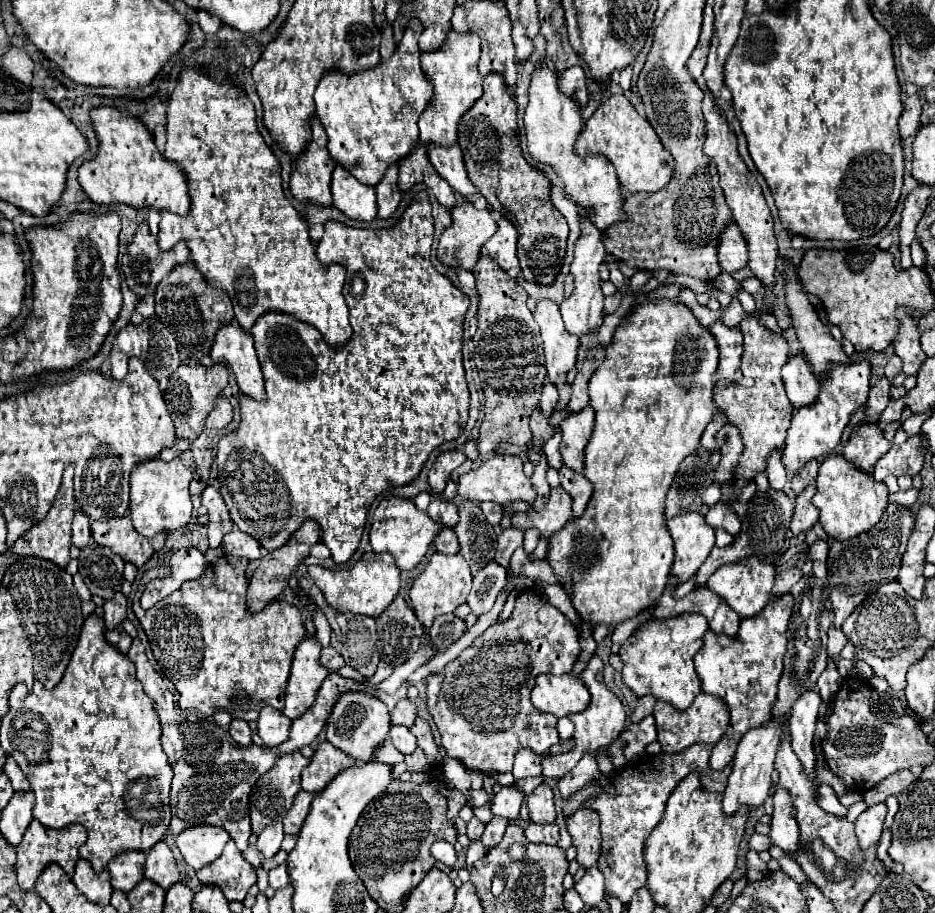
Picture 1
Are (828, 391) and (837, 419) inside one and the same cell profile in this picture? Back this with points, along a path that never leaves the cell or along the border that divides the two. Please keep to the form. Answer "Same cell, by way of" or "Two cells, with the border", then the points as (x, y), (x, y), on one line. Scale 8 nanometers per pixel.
Same cell, by way of (833, 407)

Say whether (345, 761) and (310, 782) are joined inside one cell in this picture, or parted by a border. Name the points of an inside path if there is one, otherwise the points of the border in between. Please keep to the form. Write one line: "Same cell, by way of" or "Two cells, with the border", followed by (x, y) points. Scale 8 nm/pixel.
Same cell, by way of (330, 774)

